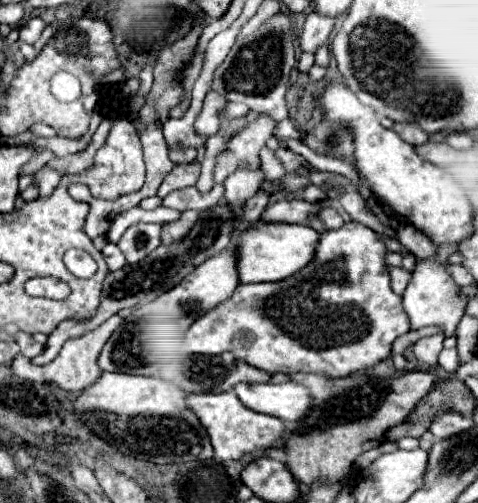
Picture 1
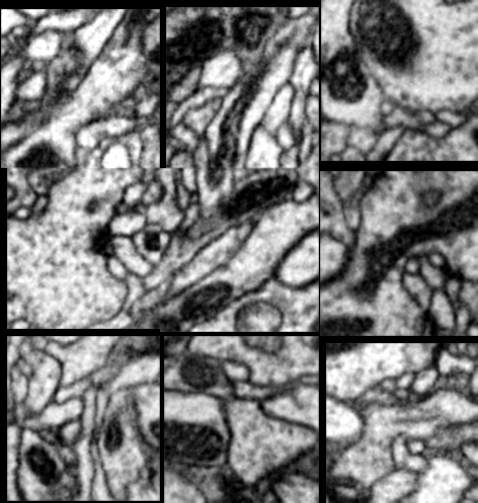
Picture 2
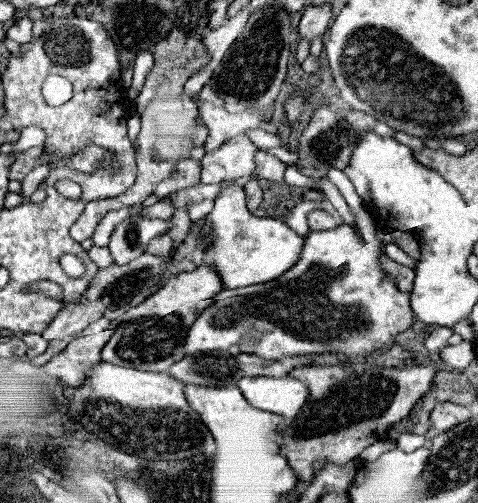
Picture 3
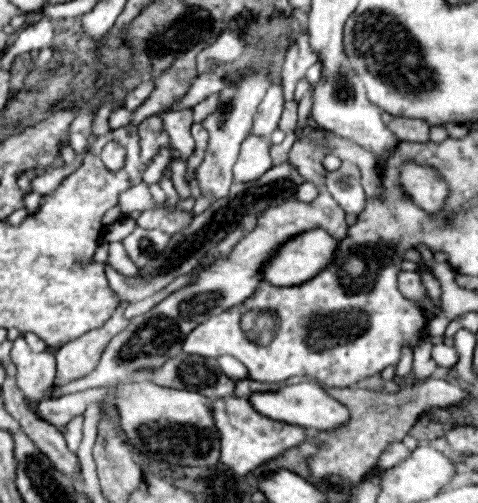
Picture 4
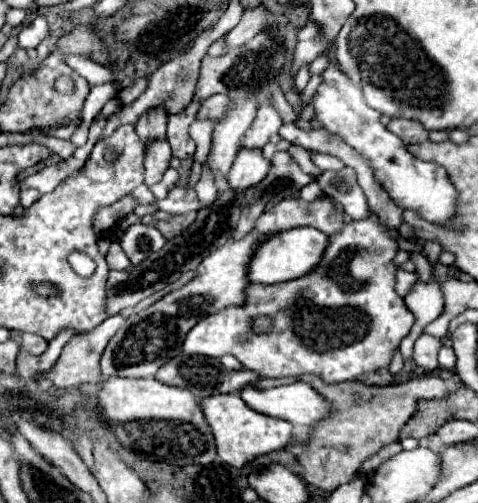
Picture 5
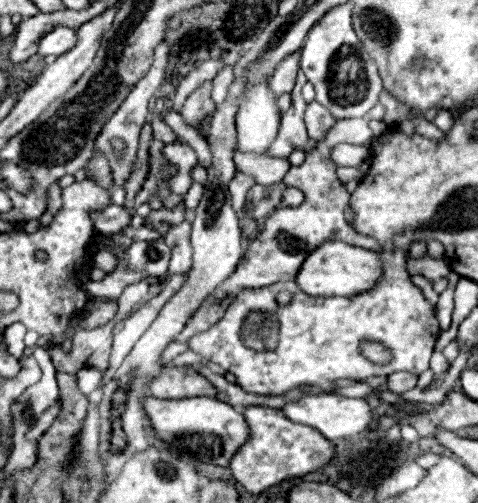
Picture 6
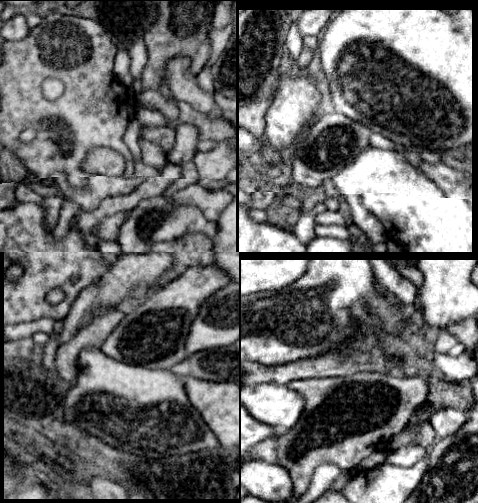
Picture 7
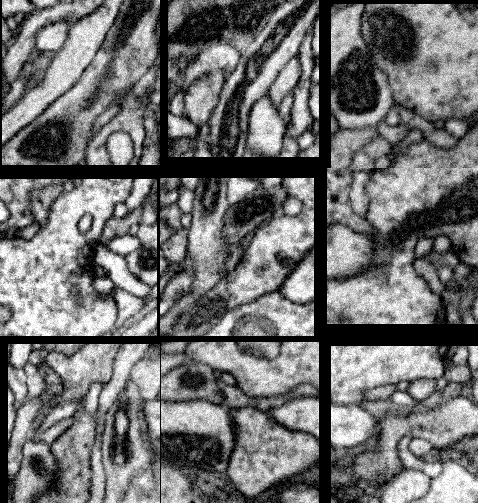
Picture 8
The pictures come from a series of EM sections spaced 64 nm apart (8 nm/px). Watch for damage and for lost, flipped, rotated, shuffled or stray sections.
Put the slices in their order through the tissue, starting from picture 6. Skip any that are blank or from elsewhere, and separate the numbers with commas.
6, 8, 2, 4, 5, 1, 3, 7

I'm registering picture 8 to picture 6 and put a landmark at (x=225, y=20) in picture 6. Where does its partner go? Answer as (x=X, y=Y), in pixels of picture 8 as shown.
(x=233, y=9)

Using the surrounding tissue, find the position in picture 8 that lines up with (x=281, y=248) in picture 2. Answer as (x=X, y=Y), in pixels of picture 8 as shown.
(x=276, y=262)

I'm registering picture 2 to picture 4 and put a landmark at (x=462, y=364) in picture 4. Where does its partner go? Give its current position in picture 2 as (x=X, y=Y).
(x=469, y=371)

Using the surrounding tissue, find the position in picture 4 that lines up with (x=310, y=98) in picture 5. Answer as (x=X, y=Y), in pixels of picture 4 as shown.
(x=310, y=98)

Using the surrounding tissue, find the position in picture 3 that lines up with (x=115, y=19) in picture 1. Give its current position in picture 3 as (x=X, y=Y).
(x=107, y=21)

